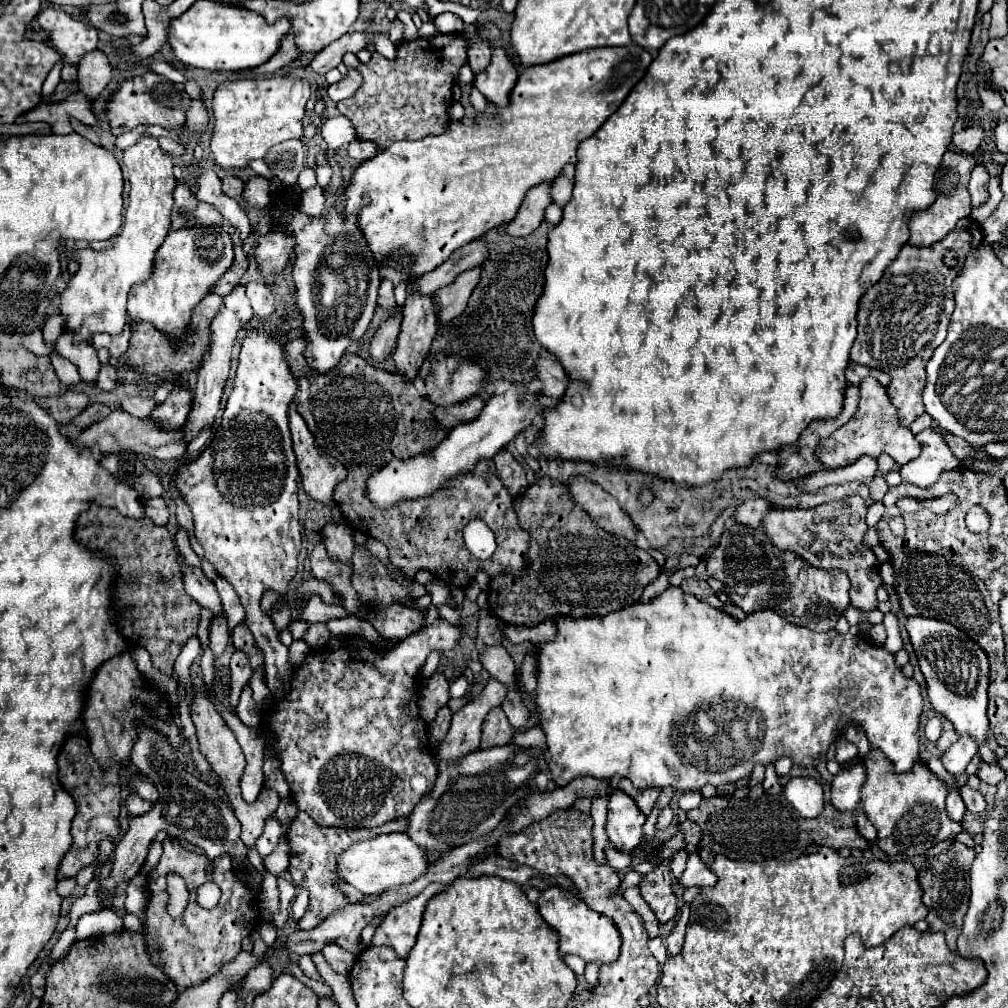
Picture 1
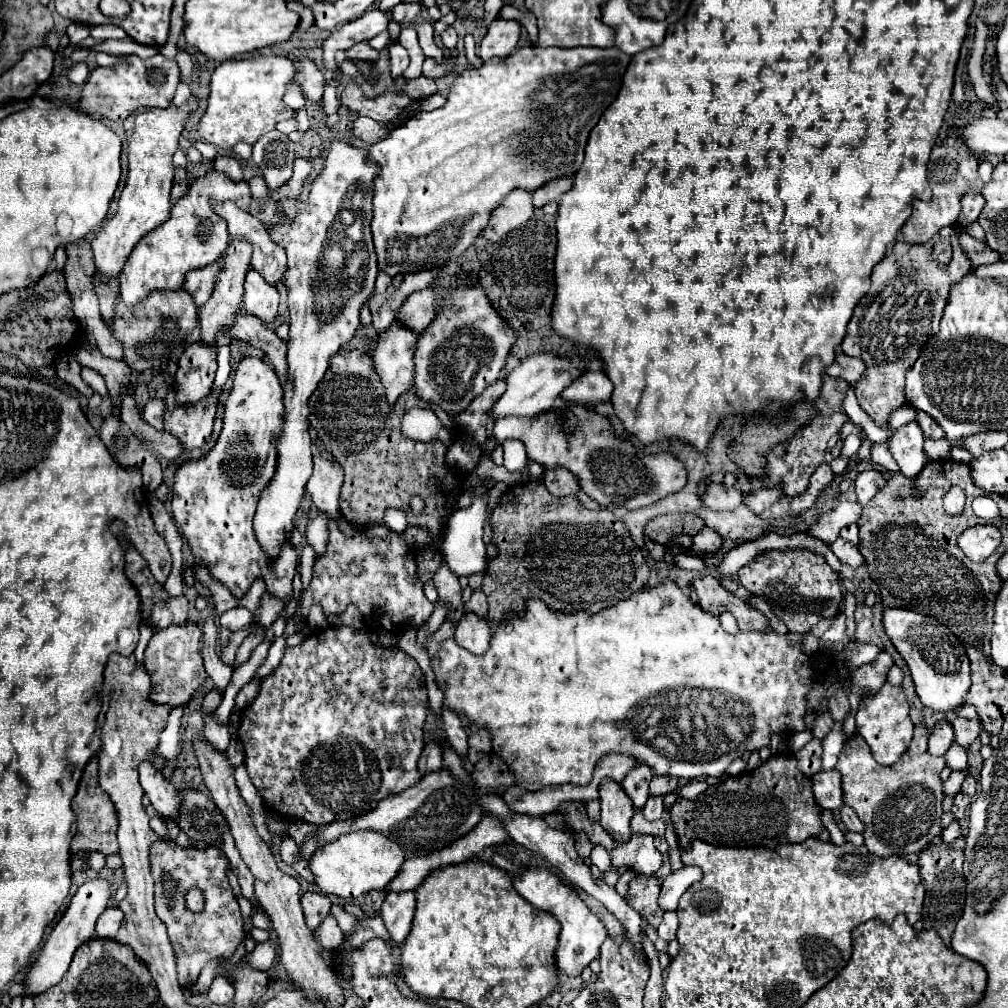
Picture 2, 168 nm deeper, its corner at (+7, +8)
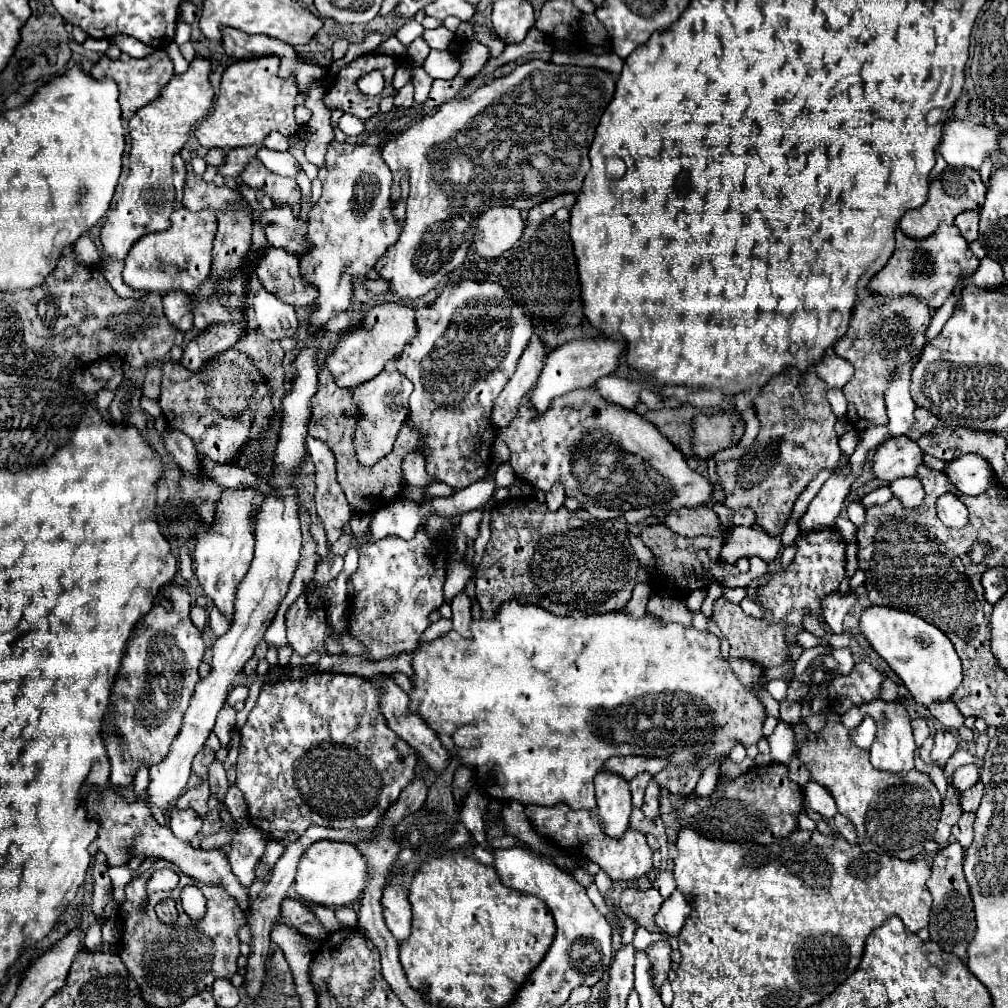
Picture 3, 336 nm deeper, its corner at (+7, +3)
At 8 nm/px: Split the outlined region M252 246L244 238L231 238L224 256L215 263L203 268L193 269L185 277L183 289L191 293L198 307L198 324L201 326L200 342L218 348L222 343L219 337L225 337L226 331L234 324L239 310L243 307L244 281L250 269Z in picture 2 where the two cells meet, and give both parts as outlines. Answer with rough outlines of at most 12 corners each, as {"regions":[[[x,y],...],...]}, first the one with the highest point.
{"regions":[[[231,238],[210,299],[200,342],[218,348],[243,307],[252,246]],[[224,256],[186,274],[183,289],[198,308],[214,293]]]}

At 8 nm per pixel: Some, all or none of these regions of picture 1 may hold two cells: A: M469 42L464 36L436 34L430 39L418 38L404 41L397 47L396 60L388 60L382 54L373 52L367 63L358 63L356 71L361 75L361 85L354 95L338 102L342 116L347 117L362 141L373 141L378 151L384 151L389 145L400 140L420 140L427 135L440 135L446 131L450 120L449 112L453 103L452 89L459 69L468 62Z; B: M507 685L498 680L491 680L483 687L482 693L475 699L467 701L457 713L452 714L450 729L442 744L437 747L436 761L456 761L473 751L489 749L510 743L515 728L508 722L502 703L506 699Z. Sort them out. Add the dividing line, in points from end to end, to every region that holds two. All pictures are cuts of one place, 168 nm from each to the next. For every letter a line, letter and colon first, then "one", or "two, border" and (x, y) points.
A: one
B: two, border (500, 706), (495, 705), (487, 713), (481, 724), (480, 748)

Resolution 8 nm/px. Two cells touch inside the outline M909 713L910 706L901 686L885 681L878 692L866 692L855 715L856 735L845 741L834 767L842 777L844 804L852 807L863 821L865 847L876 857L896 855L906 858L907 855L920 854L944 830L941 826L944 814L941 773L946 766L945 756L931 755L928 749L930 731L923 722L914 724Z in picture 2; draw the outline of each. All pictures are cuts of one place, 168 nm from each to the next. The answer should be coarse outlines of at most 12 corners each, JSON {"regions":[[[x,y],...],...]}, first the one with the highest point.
{"regions":[[[903,687],[859,704],[856,734],[877,763],[896,763],[914,734]],[[930,731],[896,763],[859,734],[834,767],[876,857],[920,854],[944,830]]]}

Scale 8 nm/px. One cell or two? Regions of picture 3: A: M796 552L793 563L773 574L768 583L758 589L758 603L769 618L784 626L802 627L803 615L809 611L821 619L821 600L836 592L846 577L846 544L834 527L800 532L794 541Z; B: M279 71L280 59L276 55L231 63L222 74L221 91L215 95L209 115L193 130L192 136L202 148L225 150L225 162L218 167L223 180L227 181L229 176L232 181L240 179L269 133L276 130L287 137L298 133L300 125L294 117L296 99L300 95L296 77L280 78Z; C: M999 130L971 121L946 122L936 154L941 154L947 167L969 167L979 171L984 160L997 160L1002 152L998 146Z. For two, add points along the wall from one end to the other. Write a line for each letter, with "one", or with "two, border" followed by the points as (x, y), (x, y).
A: one
B: two, border (260, 146), (244, 145), (225, 150)
C: one

